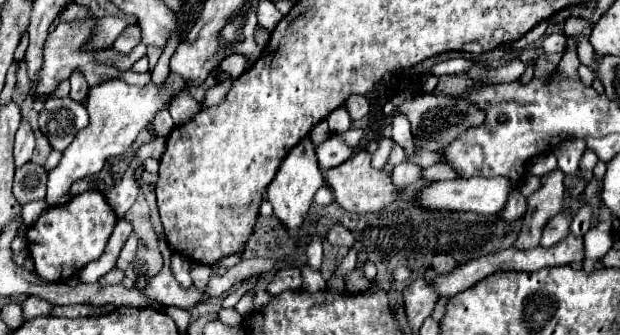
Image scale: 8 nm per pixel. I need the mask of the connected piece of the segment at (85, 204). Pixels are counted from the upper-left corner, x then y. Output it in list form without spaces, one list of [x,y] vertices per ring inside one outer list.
[[[89,189],[81,195],[75,195],[63,207],[49,207],[37,223],[27,231],[29,253],[35,263],[35,273],[43,281],[65,281],[81,271],[87,263],[101,257],[113,227],[117,223],[117,215],[109,207],[105,195],[97,189]]]

